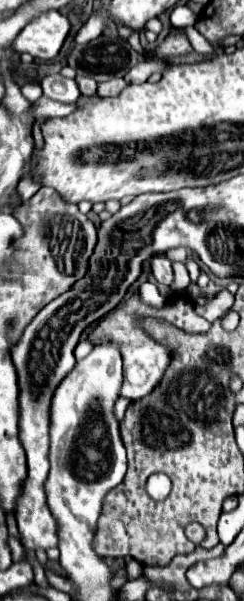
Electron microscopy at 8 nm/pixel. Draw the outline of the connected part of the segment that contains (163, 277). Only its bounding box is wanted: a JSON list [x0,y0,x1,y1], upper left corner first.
[152,255,174,285]

